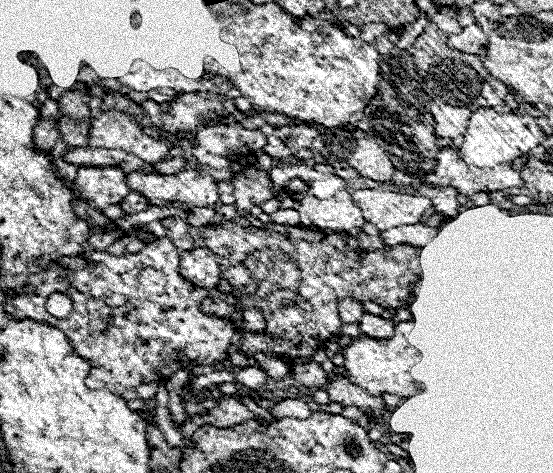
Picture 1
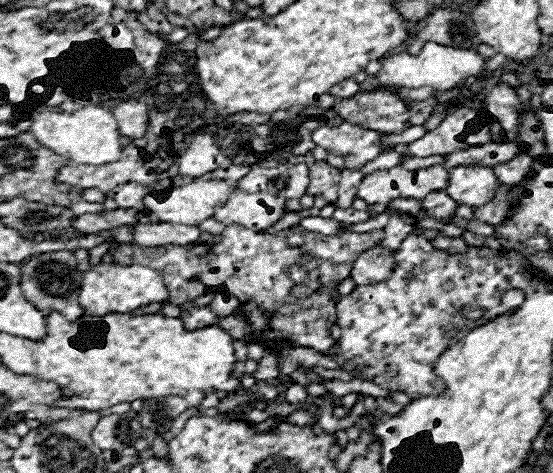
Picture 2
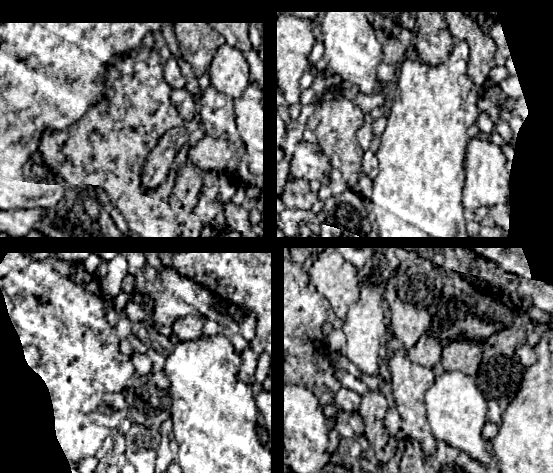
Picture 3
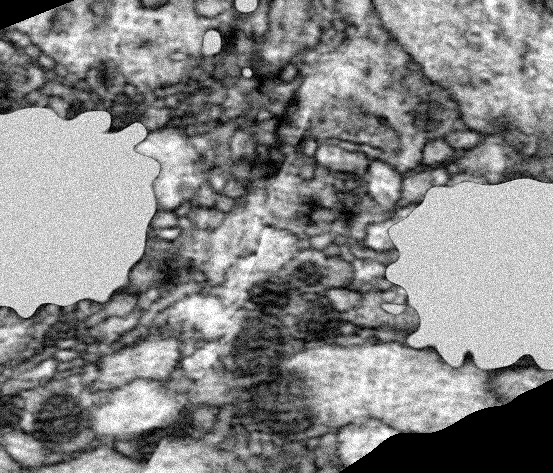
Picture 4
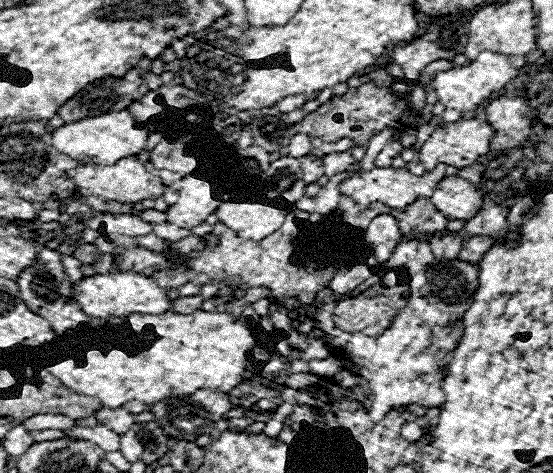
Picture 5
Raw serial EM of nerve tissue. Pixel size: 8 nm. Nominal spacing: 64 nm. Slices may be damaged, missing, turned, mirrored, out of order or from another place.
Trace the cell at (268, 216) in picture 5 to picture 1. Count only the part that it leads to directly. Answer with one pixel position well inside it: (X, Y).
(339, 214)

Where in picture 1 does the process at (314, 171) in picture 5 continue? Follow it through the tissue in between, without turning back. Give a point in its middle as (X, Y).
(252, 187)

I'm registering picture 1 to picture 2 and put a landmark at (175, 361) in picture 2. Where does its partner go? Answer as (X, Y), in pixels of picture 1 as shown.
(397, 364)

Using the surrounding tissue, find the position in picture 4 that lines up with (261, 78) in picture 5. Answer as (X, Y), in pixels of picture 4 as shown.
(329, 375)

